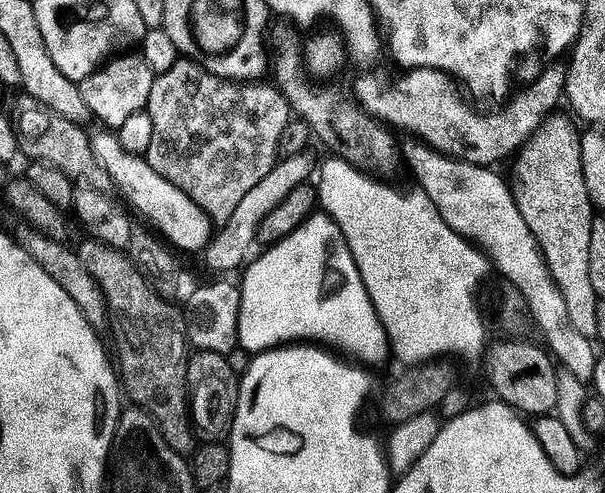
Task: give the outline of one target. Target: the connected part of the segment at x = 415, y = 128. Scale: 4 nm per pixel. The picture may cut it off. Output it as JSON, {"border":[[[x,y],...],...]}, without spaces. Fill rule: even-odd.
{"border":[[[562,66],[551,67],[532,87],[519,96],[516,94],[506,104],[508,107],[504,111],[496,115],[478,115],[451,92],[452,84],[444,81],[440,72],[411,69],[400,75],[403,76],[392,87],[386,87],[375,75],[361,76],[355,83],[356,89],[363,91],[361,106],[380,123],[390,125],[396,132],[408,131],[411,134],[408,136],[426,143],[434,151],[450,155],[453,159],[463,159],[478,167],[490,168],[499,165],[495,163],[505,162],[507,158],[510,160],[523,150],[548,115],[558,108],[555,106],[559,99],[561,103],[561,92],[567,85],[566,70]]]}

